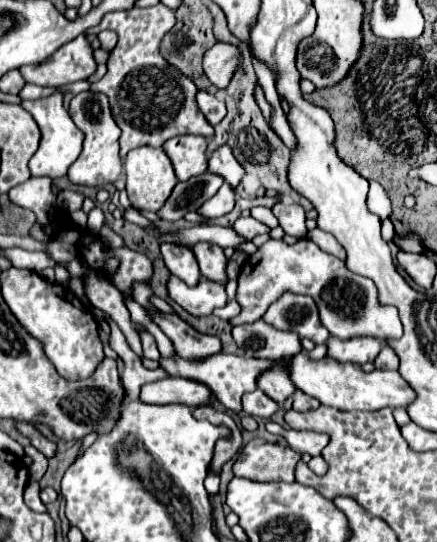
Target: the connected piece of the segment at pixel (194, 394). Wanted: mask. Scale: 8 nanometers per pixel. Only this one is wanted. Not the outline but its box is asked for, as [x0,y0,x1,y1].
[140,376,216,408]

